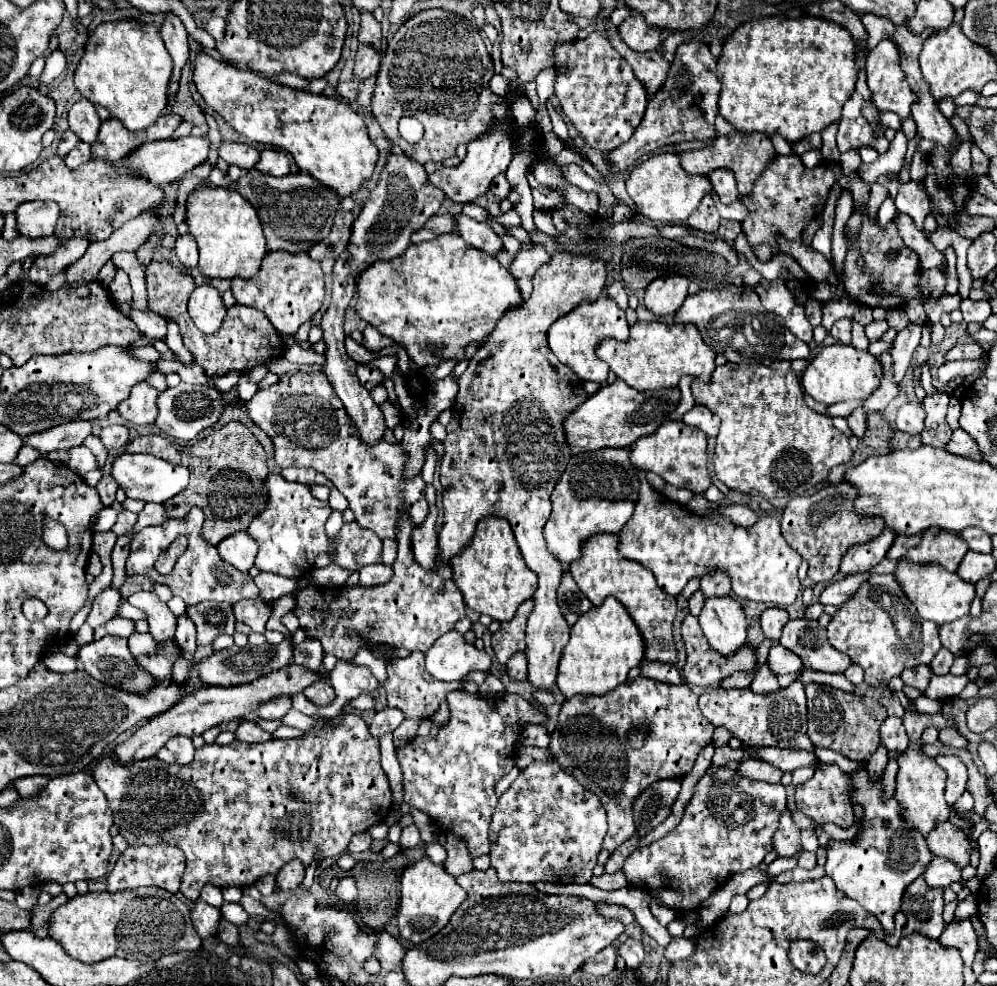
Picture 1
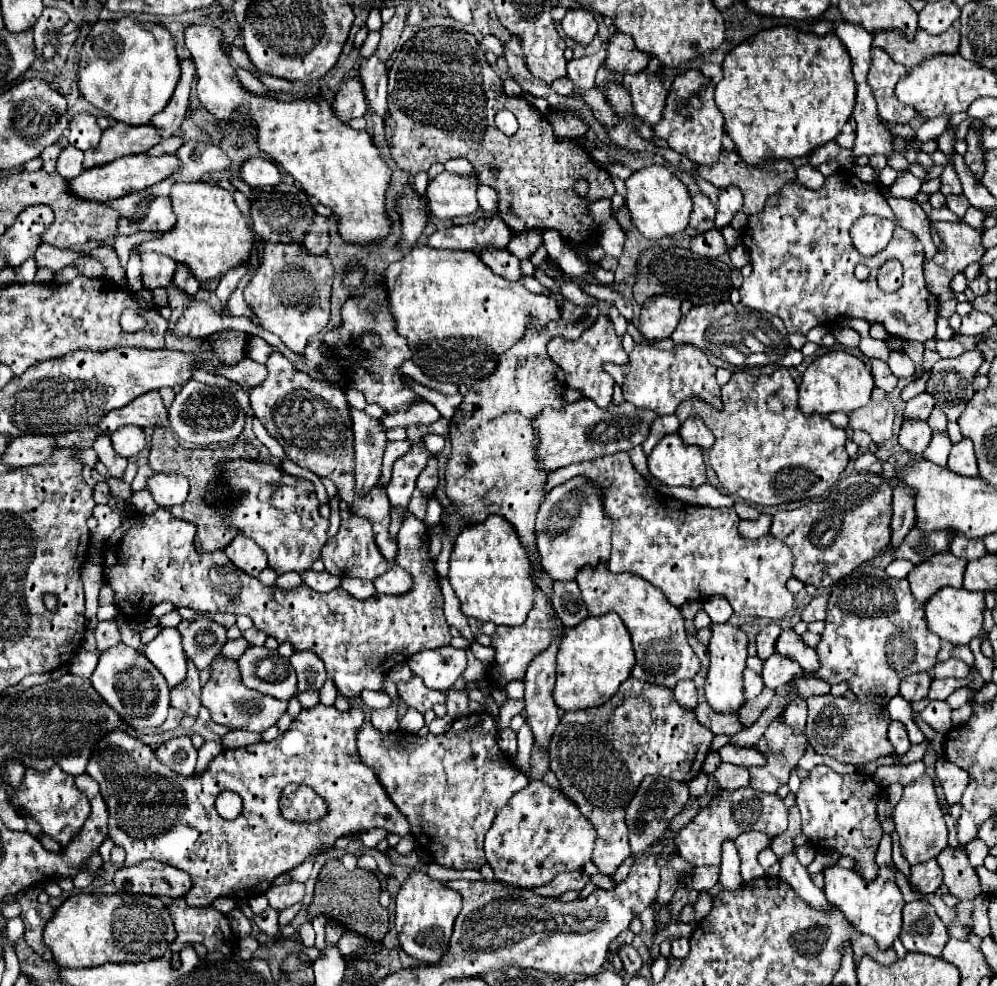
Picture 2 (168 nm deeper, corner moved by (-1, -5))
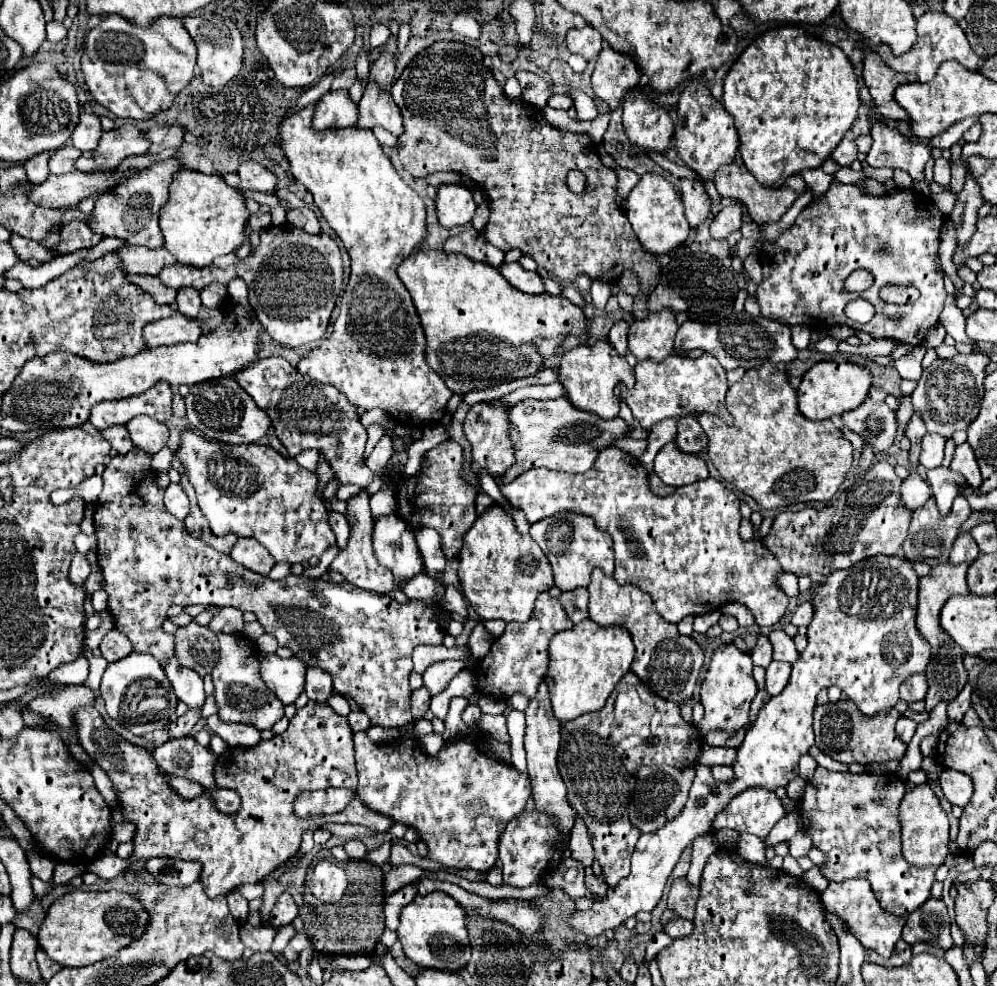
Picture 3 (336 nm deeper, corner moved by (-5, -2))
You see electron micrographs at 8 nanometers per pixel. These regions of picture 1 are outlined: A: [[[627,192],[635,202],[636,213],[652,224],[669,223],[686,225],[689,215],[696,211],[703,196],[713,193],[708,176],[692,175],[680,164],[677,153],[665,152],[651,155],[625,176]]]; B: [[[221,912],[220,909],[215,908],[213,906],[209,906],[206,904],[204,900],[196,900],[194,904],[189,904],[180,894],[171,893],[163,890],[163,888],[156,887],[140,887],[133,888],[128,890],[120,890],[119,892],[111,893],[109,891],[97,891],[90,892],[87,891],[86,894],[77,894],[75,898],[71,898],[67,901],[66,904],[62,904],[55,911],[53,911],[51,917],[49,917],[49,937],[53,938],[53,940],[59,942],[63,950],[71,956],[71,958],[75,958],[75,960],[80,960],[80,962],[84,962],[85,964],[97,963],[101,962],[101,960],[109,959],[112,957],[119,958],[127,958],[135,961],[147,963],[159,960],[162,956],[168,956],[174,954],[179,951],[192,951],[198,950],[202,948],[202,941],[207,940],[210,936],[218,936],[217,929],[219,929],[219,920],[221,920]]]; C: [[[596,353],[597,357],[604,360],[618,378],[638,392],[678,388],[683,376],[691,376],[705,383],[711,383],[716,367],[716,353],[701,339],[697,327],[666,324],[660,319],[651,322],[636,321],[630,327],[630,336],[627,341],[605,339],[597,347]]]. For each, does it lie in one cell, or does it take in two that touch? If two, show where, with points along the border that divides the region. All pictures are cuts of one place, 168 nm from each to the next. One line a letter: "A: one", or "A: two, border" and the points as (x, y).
A: one
B: two, border (191, 904), (189, 907), (189, 917), (201, 941)
C: one

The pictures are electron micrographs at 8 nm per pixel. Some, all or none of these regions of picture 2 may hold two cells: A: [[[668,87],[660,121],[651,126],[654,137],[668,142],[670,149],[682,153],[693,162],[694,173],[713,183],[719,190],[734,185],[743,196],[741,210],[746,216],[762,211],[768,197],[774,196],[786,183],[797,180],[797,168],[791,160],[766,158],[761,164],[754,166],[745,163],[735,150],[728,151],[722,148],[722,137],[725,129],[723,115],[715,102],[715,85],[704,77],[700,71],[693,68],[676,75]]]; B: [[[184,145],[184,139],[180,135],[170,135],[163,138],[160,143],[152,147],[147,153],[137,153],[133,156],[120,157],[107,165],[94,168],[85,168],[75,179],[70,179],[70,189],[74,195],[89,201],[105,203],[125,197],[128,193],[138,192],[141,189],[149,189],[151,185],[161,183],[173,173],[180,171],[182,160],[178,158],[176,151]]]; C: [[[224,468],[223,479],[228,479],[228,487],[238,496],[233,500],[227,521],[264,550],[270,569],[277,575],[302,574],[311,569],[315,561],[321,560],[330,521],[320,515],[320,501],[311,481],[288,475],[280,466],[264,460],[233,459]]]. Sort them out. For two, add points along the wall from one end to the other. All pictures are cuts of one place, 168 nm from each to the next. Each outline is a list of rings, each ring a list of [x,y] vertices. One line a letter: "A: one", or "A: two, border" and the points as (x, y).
A: two, border (723, 149), (713, 164), (694, 164)
B: two, border (146, 153), (152, 155), (174, 154)
C: one

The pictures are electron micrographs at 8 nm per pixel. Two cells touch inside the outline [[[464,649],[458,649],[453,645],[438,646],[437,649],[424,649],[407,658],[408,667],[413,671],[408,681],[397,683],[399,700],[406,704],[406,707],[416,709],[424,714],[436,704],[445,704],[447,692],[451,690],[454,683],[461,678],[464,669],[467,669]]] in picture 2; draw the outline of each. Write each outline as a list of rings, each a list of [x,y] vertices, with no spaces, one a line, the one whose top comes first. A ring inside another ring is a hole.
[[[443,645],[437,649],[424,649],[408,657],[405,663],[413,674],[422,678],[426,687],[449,692],[467,669],[466,658],[464,649]]]
[[[413,674],[408,681],[397,683],[397,692],[400,702],[421,714],[436,704],[445,704],[447,700],[447,692],[438,692],[426,687],[422,678],[416,674]]]

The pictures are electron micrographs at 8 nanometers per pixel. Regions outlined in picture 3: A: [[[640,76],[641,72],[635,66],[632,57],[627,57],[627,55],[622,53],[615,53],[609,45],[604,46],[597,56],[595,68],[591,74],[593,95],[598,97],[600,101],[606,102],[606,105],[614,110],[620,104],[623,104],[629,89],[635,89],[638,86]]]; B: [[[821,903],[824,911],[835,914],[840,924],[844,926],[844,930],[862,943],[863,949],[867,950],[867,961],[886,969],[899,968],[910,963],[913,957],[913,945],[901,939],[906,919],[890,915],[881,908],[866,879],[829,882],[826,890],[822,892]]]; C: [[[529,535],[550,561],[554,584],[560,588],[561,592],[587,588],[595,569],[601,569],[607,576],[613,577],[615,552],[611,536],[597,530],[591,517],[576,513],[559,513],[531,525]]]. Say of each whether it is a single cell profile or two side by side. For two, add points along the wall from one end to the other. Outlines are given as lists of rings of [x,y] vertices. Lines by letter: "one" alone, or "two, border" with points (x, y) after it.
A: one
B: two, border (900, 938), (895, 943), (888, 958), (882, 957), (873, 950), (867, 951)
C: one

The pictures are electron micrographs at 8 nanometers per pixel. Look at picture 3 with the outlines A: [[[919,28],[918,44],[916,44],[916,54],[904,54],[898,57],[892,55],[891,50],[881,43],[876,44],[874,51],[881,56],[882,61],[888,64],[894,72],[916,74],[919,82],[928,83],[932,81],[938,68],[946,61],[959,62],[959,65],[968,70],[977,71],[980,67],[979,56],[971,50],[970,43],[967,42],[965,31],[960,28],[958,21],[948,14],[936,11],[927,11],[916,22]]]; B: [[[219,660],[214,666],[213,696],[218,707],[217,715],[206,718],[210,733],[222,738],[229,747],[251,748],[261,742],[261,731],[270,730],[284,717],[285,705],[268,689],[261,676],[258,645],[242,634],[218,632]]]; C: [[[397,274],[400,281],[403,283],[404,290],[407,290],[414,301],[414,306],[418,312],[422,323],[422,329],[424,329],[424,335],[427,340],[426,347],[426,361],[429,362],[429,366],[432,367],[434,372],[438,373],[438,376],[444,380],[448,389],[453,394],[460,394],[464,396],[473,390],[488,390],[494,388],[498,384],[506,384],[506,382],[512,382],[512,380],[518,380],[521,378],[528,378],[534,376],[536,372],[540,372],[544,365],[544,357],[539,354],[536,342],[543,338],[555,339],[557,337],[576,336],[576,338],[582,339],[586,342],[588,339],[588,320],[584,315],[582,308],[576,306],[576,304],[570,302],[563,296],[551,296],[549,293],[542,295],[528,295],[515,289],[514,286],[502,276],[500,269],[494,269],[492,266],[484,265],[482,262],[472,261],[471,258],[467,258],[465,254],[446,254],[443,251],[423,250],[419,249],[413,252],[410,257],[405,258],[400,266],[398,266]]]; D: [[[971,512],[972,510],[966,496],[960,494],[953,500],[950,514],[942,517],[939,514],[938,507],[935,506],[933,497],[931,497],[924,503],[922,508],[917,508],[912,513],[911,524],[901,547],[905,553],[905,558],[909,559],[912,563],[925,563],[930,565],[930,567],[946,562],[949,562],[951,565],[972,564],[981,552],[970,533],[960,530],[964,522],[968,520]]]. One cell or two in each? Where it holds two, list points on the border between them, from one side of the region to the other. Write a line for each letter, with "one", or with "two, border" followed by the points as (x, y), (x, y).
A: one
B: two, border (216, 715), (219, 715), (225, 721), (247, 723), (261, 730)
C: one
D: two, border (961, 531), (955, 537), (947, 557), (948, 561)

